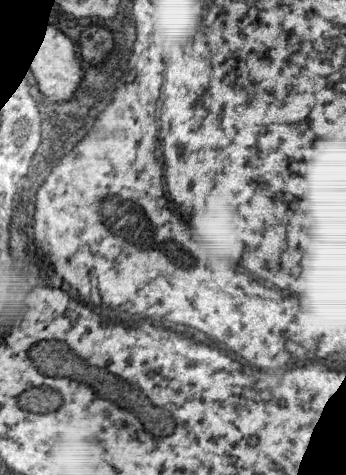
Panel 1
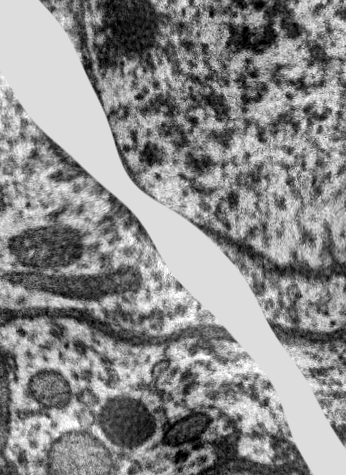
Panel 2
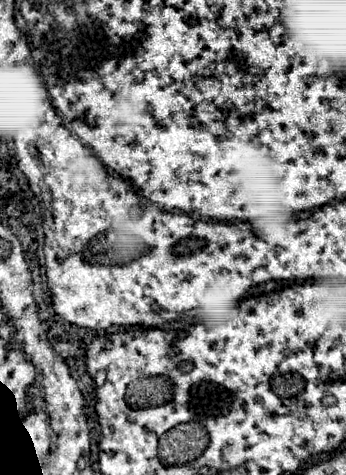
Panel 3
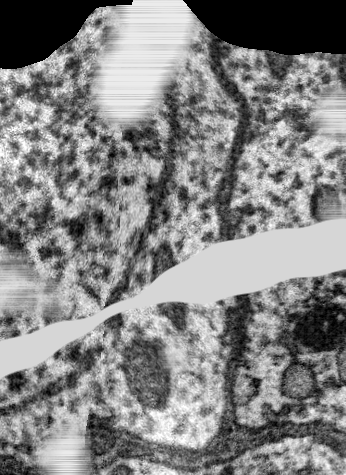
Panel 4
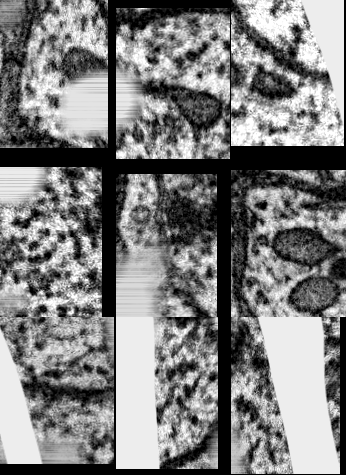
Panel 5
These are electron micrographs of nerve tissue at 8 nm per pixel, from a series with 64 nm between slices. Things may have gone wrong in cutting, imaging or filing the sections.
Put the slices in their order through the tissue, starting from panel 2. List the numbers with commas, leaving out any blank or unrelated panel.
2, 4, 3, 5, 1

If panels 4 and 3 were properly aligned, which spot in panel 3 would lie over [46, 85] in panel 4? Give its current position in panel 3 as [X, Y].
[340, 79]

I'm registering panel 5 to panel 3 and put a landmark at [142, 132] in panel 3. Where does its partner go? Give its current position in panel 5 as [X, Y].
[251, 444]

